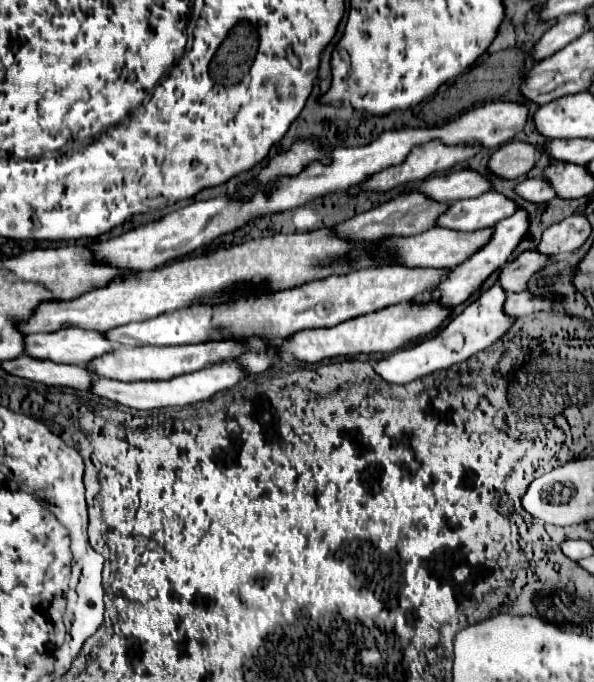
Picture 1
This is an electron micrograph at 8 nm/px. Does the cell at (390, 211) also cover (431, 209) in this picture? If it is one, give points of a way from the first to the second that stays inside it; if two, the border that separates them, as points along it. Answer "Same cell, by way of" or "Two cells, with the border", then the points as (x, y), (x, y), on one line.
Same cell, by way of (410, 204)

